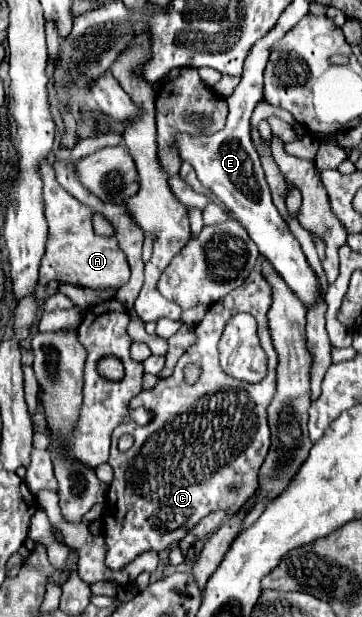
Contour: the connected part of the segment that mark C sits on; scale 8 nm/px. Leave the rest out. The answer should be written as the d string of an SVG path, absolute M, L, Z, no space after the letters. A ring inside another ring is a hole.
M257 265L240 288L236 288L234 292L230 292L230 296L224 296L222 300L210 306L204 320L196 326L196 342L182 354L172 376L160 380L152 390L142 390L138 396L132 398L130 408L144 406L146 410L152 412L152 420L146 426L122 424L112 434L112 448L110 448L110 460L108 460L108 464L114 470L114 480L110 482L110 488L108 488L108 508L112 510L106 510L102 518L104 534L106 534L104 538L108 544L108 554L106 554L108 568L120 570L128 562L132 562L138 554L150 548L158 552L180 542L188 534L188 530L194 528L210 512L224 510L228 516L234 516L244 506L244 502L250 496L254 496L258 488L258 480L256 480L258 470L270 446L266 408L276 392L276 386L274 386L276 352L268 338L268 322L266 322L266 312L271 303L271 288L264 280L260 266ZM238 312L248 312L256 318L258 338L268 356L268 374L264 380L254 382L254 384L226 376L226 372L218 364L216 340L222 334L224 322ZM188 364L200 366L200 378L194 384L188 384L184 378L184 368ZM124 434L130 434L134 438L134 444L128 452L118 450L118 440Z

